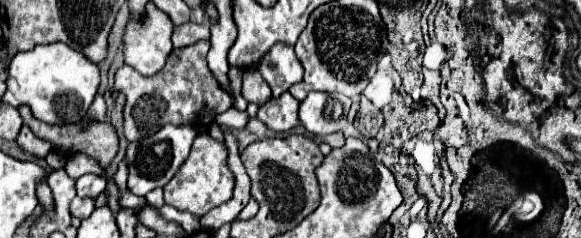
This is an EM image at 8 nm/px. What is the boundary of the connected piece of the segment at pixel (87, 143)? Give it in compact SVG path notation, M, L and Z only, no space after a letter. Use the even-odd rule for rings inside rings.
M19 106L23 124L29 126L29 130L43 138L53 142L57 150L65 150L71 154L83 152L87 156L93 156L99 160L103 168L113 160L117 154L117 134L111 124L105 122L91 122L87 126L79 124L61 124L61 126L47 126L43 122L37 122L29 110L29 106Z

